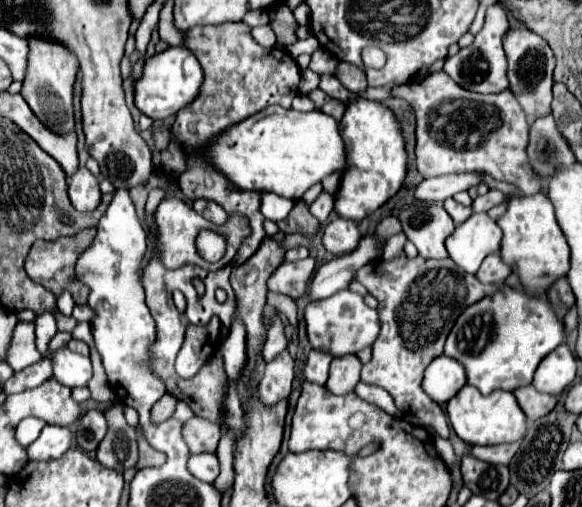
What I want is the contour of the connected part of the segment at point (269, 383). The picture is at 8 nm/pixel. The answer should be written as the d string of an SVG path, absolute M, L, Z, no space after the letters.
M288 351L280 353L280 357L276 357L276 361L266 365L266 373L264 379L258 385L258 399L266 405L272 407L276 403L280 403L282 399L290 397L290 389L292 389L292 357L288 355Z

